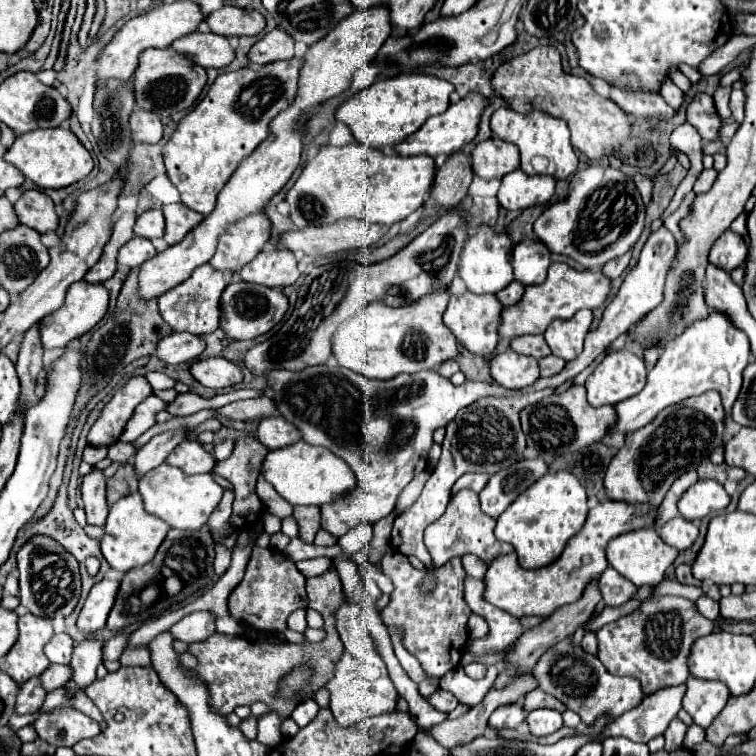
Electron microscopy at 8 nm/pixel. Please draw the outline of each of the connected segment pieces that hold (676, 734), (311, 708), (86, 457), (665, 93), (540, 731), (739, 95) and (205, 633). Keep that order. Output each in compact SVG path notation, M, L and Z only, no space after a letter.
M678 718L673 719L670 727L666 729L666 735L664 735L664 737L666 737L664 749L666 749L666 751L674 751L674 747L682 747L682 741L684 741L686 731L688 731L688 725L684 725Z
M306 699L306 701L302 701L294 711L292 711L292 719L298 723L298 727L304 727L304 725L308 725L314 717L316 717L316 713L318 713L318 703L314 701L314 699Z
M88 445L82 453L82 461L90 463L90 465L96 465L100 459L104 459L108 453L108 447L94 447L94 445Z
M664 77L664 79L662 79L660 95L662 95L662 97L668 101L668 105L674 107L674 109L678 109L680 103L682 103L682 91L672 83L670 77Z
M536 709L528 715L530 733L536 737L546 737L562 727L562 715L554 709Z
M732 91L730 95L730 111L732 111L732 117L736 119L736 123L742 123L744 119L744 93L742 91Z
M194 611L182 617L176 625L172 625L170 633L174 635L174 639L184 641L188 645L202 641L216 633L216 617L210 611Z

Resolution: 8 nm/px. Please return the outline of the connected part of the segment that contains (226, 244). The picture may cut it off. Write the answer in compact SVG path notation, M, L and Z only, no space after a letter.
M264 211L244 217L220 237L216 255L208 261L216 271L232 271L232 282L240 282L240 271L254 259L270 237L270 221Z

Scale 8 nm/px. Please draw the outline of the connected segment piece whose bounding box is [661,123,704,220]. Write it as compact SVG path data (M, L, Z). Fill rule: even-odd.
M688 123L678 125L672 131L672 135L670 135L670 145L676 147L676 149L680 149L680 151L684 151L688 155L690 169L688 169L686 177L680 181L680 185L676 187L676 193L674 193L668 209L661 215L662 220L678 209L678 205L682 203L682 199L686 197L686 193L692 191L698 175L704 169L702 167L702 157L704 157L704 153L702 153L702 137L698 135L698 131L694 131L694 127L690 127Z

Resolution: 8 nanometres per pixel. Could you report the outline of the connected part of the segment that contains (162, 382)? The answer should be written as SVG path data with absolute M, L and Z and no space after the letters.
M148 373L146 375L146 379L148 379L148 383L152 385L152 389L170 389L170 387L174 387L174 379L170 379L168 375L164 375L164 373Z

